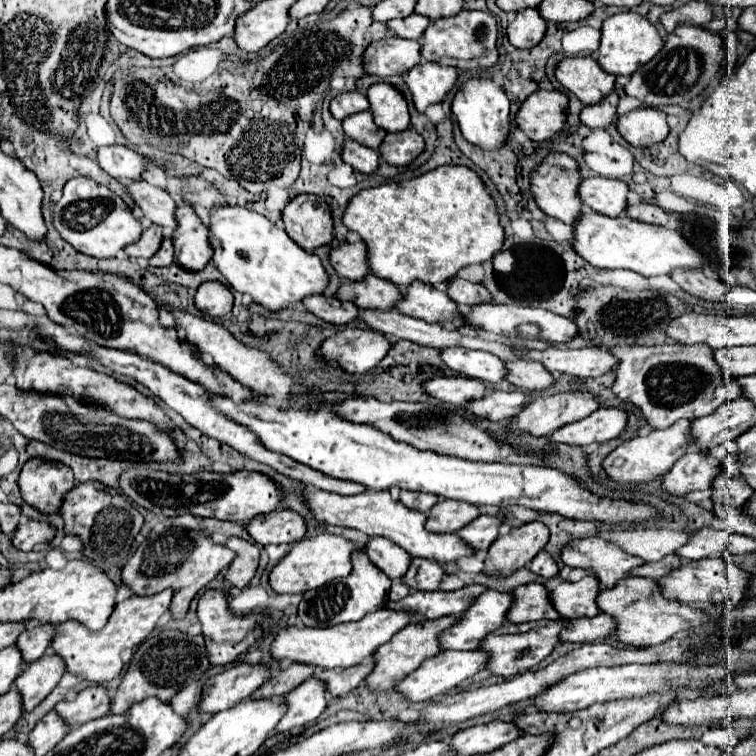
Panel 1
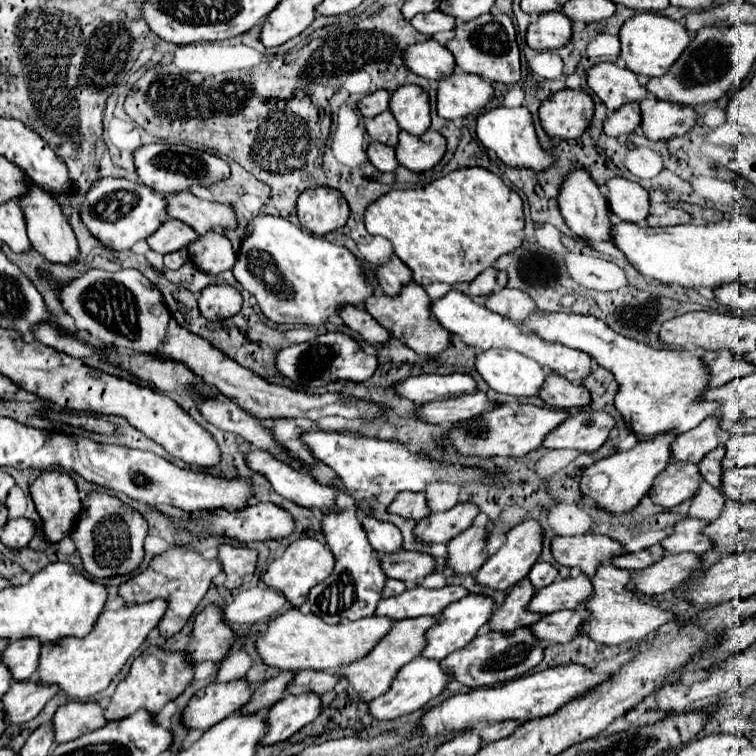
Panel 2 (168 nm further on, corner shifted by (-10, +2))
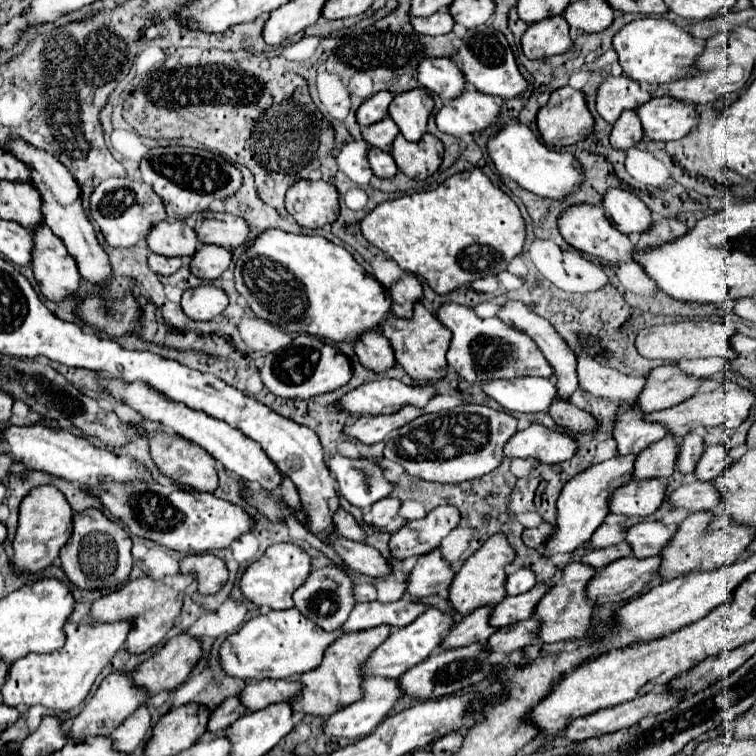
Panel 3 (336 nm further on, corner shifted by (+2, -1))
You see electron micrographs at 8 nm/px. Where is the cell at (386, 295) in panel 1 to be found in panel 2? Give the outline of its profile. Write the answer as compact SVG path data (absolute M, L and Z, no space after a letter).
M408 283L400 291L398 297L386 297L386 295L374 295L366 303L366 311L384 327L388 329L398 341L402 341L406 347L416 351L418 355L436 355L450 347L450 331L440 327L430 313L432 299L426 295L422 285Z

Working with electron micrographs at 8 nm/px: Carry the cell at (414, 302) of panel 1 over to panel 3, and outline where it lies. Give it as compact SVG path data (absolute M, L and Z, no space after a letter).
M442 304L436 310L436 318L448 326L452 332L452 342L448 348L448 364L468 382L478 384L484 378L514 378L514 376L542 376L550 378L554 374L552 366L524 332L506 326L498 318L478 318L476 312L462 304Z

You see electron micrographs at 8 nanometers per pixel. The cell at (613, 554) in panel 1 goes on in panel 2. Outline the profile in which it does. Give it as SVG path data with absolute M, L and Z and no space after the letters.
M556 535L550 543L552 557L566 567L580 567L588 577L596 573L596 567L604 559L612 559L614 555L622 555L624 549L618 541L604 535Z

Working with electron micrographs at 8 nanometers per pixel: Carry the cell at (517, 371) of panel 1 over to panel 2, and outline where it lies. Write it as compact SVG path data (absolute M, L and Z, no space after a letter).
M556 373L548 375L540 399L556 409L580 409L580 407L588 407L592 401L588 389L576 387L568 379Z

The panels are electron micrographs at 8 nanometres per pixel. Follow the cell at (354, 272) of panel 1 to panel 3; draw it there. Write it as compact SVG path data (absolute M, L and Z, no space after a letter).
M404 272L390 288L388 288L390 296L392 296L392 314L396 316L412 316L412 304L416 300L422 298L422 286L418 282L416 276Z

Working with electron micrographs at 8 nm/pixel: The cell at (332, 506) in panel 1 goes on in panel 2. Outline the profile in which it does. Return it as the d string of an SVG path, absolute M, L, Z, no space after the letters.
M246 441L238 443L238 451L240 451L240 455L242 455L244 461L246 461L246 465L248 465L252 471L262 473L262 475L272 483L272 487L274 487L274 491L276 491L278 495L282 495L282 497L286 497L286 499L290 499L290 501L294 501L294 503L298 503L298 505L302 505L302 507L318 509L318 511L322 511L322 513L336 511L336 505L334 505L334 501L336 501L336 491L332 491L332 487L324 487L324 485L316 483L316 481L314 481L308 473L304 473L302 469L292 467L290 463L286 463L286 461L282 461L282 459L276 459L276 457L270 455L268 451L256 449L256 447L252 447L252 445L246 443Z

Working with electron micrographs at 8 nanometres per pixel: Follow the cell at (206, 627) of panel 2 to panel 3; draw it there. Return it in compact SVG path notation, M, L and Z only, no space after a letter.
M182 632L168 640L158 652L134 672L134 682L146 686L150 696L160 690L176 690L202 658L200 640Z

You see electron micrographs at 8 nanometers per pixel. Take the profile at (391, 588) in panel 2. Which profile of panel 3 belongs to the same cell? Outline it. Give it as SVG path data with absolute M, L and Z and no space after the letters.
M358 584L354 586L354 596L358 602L372 602L376 600L376 588L374 584Z

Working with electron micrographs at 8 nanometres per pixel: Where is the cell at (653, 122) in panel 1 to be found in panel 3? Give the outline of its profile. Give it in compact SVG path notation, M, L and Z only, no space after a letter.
M666 96L648 100L636 114L650 140L680 140L698 124L698 112L692 104Z

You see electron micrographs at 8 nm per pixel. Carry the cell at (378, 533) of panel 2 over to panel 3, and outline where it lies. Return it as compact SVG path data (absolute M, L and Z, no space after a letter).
M338 510L336 512L336 528L338 532L348 538L348 540L354 540L354 542L364 542L366 540L366 532L364 528L354 520L352 514L348 514L346 510Z

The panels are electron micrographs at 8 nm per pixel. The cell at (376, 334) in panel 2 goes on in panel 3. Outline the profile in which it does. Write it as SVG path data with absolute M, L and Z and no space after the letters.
M366 330L360 334L360 338L354 342L354 352L358 360L372 372L384 372L396 362L390 342L376 330Z

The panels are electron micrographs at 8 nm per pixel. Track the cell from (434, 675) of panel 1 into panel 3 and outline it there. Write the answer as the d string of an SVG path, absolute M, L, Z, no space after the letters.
M370 676L364 682L364 698L360 702L354 702L352 706L346 706L344 710L332 714L326 722L326 734L336 738L362 738L370 734L396 706L396 702L404 696L404 690L400 688L400 682L396 678L380 678Z

